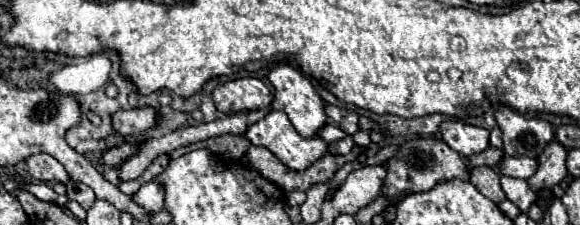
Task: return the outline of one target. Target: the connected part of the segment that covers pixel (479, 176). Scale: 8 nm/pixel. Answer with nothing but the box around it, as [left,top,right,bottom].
[471,166,505,204]

